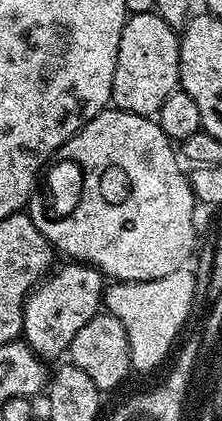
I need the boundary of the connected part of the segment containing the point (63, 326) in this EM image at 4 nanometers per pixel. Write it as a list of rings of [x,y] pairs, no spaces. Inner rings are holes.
[[[83,263],[64,264],[68,265],[57,264],[24,298],[22,337],[42,359],[67,354],[74,335],[102,309],[106,281],[100,270]]]

